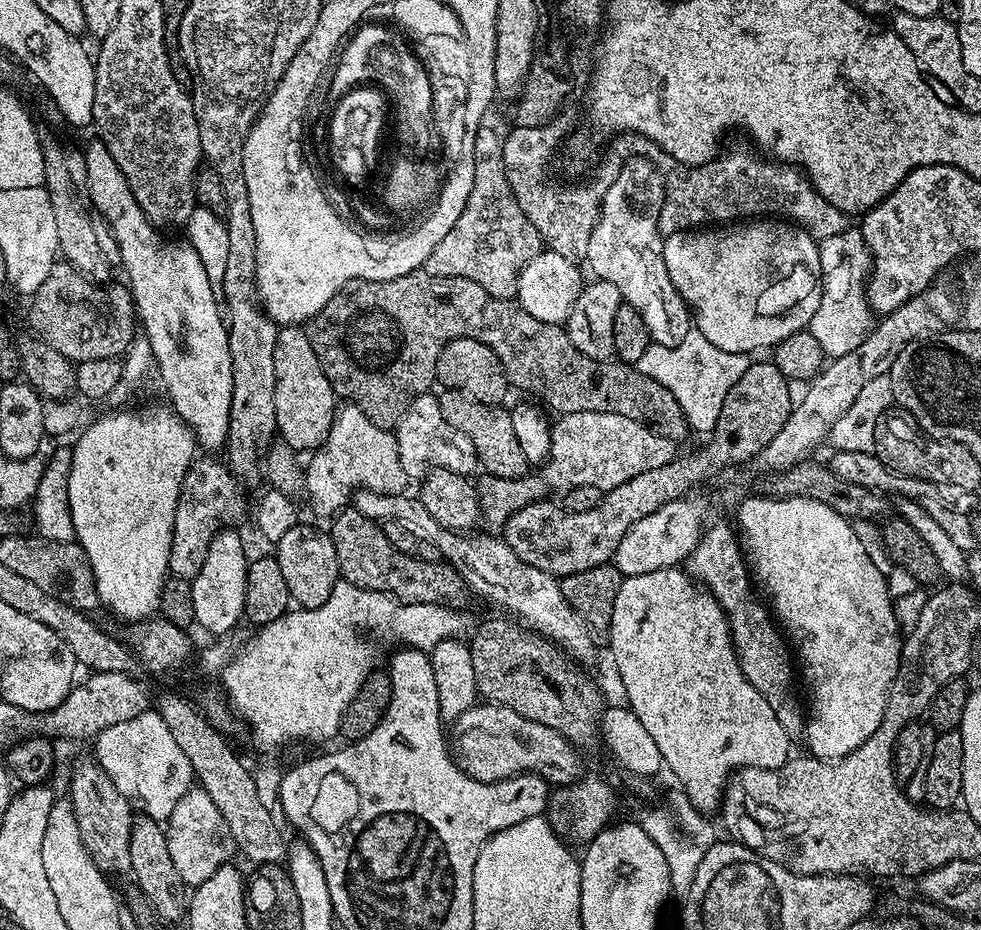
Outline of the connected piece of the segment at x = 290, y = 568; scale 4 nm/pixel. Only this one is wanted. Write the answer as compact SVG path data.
M297 522L283 538L275 541L274 548L274 555L285 577L289 597L301 609L317 609L318 606L324 605L341 577L337 551L334 550L331 535L325 529L322 531L304 522Z

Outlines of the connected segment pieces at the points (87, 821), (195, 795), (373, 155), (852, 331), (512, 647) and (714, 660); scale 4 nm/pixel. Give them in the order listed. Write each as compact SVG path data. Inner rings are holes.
M92 758L80 760L73 766L72 785L68 792L78 822L80 840L92 856L93 862L105 874L127 873L130 869L130 834L134 819L134 811L128 805L131 804L129 797L118 791L114 782Z
M193 786L187 794L178 798L178 806L174 806L174 814L170 814L166 822L166 831L170 858L174 858L174 870L178 870L186 886L206 882L206 878L210 878L214 870L218 870L233 859L232 834L218 806L214 804L214 798L210 798L210 794L202 787Z
M374 86L356 88L356 94L340 98L334 105L327 128L332 132L334 146L328 150L329 157L339 174L353 186L365 183L377 171L380 138L386 122L386 102Z
M849 226L840 234L819 241L820 245L820 301L814 318L806 331L814 334L825 357L843 358L850 350L858 350L874 324L874 313L868 306L868 273L872 271L872 256L859 227Z
M488 620L485 624L479 624L475 625L471 633L470 647L476 691L485 701L504 704L510 710L522 714L522 718L530 718L534 722L542 722L542 726L550 726L550 730L558 730L577 749L585 750L600 740L600 715L605 710L606 701L599 686L583 672L583 667L569 662L555 645L519 623L516 625L508 620Z
M683 567L663 568L654 570L650 574L638 574L637 576L626 576L620 581L618 598L614 598L614 618L612 619L612 635L610 637L610 649L612 648L612 660L616 663L616 672L620 675L620 684L624 687L624 692L628 695L627 707L631 708L634 714L638 714L638 722L646 726L650 733L650 738L658 745L658 750L662 754L667 771L672 771L676 775L676 780L682 791L690 798L690 802L698 811L705 814L712 814L719 809L724 798L724 786L728 783L734 770L742 768L780 768L790 758L788 743L790 737L786 730L782 730L782 722L770 710L770 702L750 686L746 674L742 674L742 666L736 657L736 651L732 645L732 635L728 629L728 619L726 618L722 606L713 602L709 592L702 590Z

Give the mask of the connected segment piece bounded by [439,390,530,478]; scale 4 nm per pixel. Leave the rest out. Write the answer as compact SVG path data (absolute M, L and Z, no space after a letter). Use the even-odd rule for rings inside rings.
M444 390L439 393L440 405L442 406L442 418L454 426L470 442L474 444L476 458L479 467L487 475L501 476L502 478L518 478L527 476L530 472L530 465L526 454L522 454L522 446L518 446L518 437L514 435L514 422L511 411L504 406L478 402L461 392Z

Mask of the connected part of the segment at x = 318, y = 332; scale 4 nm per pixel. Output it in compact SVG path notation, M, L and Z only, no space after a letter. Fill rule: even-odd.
M421 271L411 272L409 276L393 280L351 280L338 290L338 294L334 294L334 298L330 298L330 302L326 302L326 306L322 306L317 316L312 317L307 334L314 346L314 354L318 354L318 362L326 378L330 378L330 386L336 391L337 397L361 408L380 428L395 429L402 414L406 414L410 402L414 402L414 398L418 398L436 384L438 354L442 354L450 340L465 336L490 346L490 350L494 350L494 354L498 354L502 362L509 385L513 389L521 388L524 392L533 392L537 396L535 399L545 400L540 402L547 405L553 413L622 414L626 418L634 418L634 422L646 426L654 434L670 438L674 442L681 442L680 440L690 435L688 419L684 417L674 394L670 394L666 386L654 382L654 378L642 374L634 366L586 358L586 354L582 354L582 350L577 350L574 342L570 342L567 331L561 325L538 322L538 318L530 318L530 314L526 314L526 310L522 310L519 304L512 300L494 298L486 294L486 290L478 286L478 282L470 282L466 278L453 280L450 276L432 276ZM340 332L352 332L352 336L360 336L360 340L368 340L368 344L388 344L388 340L396 344L396 340L404 340L404 352L400 352L396 368L380 368L380 364L364 368L360 360L344 356L344 348L336 344L336 336L340 336Z

